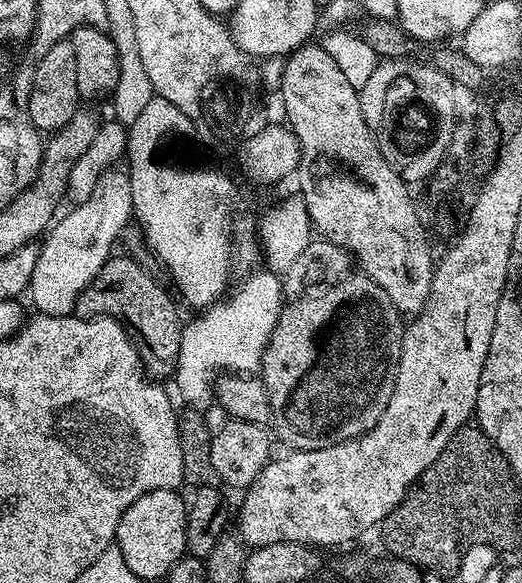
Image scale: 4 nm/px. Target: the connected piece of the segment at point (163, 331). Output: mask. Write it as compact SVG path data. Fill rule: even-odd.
M118 254L109 258L95 280L80 293L74 314L80 319L98 319L100 315L118 319L133 333L146 374L155 381L163 381L166 375L174 376L185 319L179 316L170 293L137 260Z

